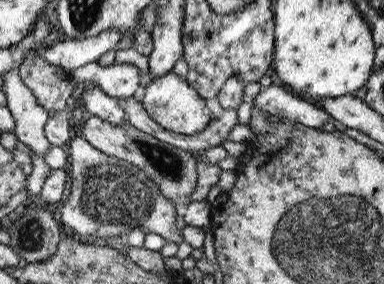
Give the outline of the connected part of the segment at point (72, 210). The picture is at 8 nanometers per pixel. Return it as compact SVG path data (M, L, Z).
M72 133L67 146L65 153L70 159L70 193L61 205L60 214L55 214L59 224L67 233L76 238L84 236L124 238L132 229L137 228L144 234L154 233L176 245L181 242L184 234L174 225L177 217L175 204L162 196L158 185L150 177L130 163L101 153L77 133Z

